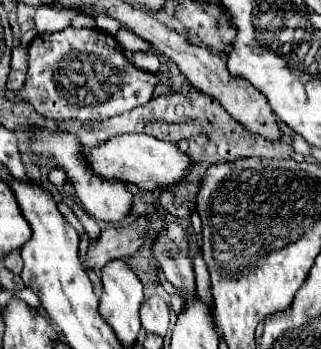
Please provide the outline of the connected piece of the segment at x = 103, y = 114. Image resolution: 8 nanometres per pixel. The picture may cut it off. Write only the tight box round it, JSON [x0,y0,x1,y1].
[20,30,160,120]

